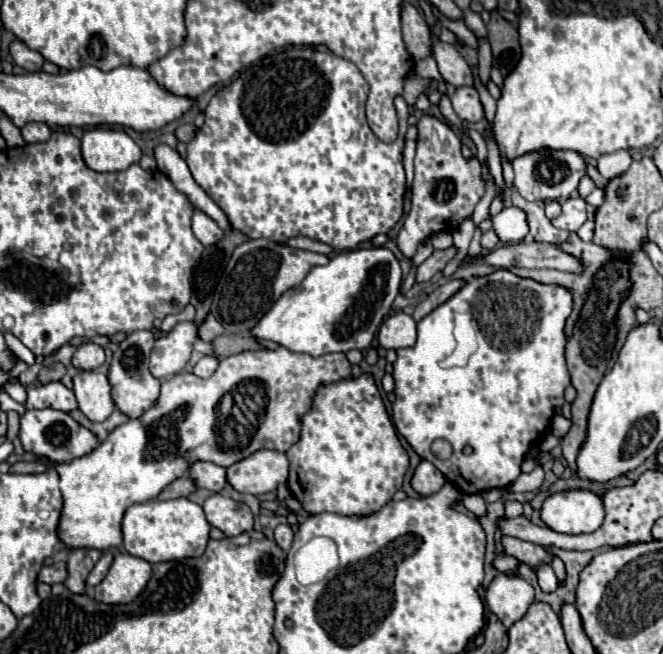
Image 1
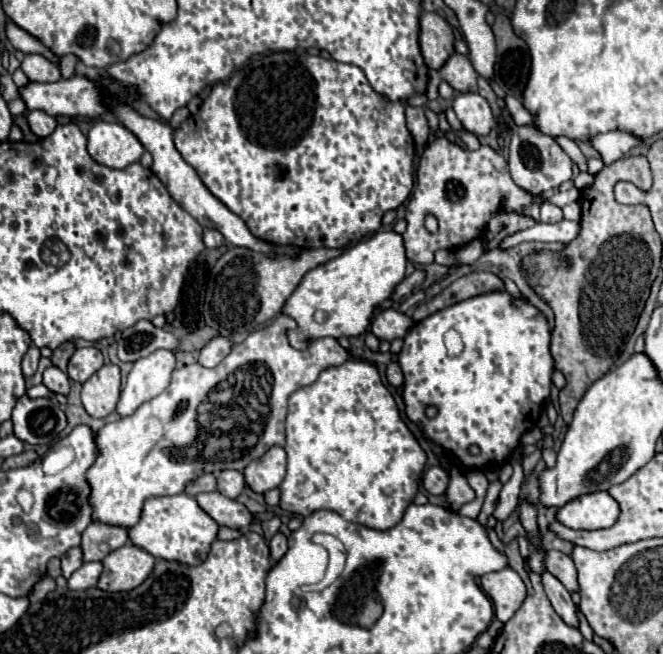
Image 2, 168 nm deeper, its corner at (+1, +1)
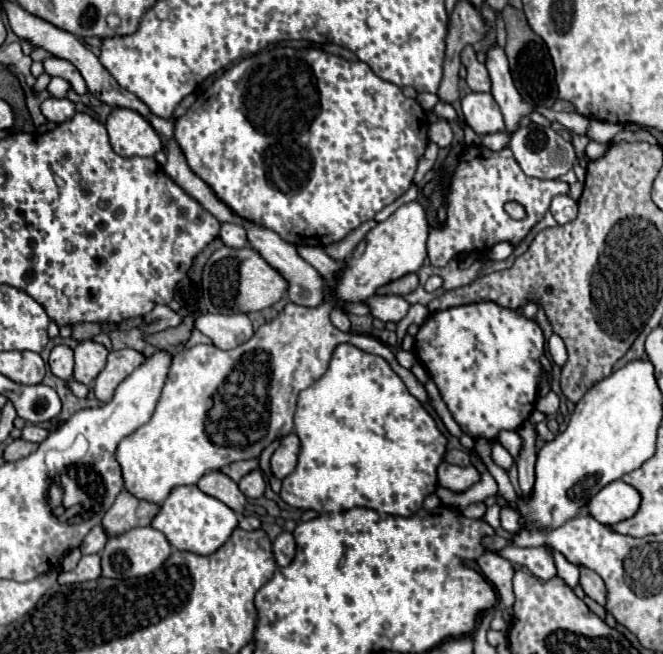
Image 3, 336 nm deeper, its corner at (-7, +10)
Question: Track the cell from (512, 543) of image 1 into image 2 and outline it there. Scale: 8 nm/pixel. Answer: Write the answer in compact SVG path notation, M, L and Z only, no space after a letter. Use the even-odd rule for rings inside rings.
M547 550L545 554L533 552L531 558L529 558L529 566L531 566L531 570L535 570L539 574L543 570L549 570L555 578L561 580L561 584L569 592L579 592L579 586L577 586L577 570L575 570L573 560L567 554L557 552L557 550Z

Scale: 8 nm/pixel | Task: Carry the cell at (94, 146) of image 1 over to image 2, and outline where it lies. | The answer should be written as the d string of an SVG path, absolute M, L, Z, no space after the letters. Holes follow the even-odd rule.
M95 122L87 140L87 150L93 160L117 170L139 162L145 152L139 138L119 122Z

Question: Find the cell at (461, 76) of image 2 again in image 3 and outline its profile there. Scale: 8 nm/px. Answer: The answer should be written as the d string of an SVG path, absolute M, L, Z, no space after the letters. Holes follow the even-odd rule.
M467 45L461 53L461 63L467 69L467 85L471 91L491 91L491 81L485 65L475 57L475 51L471 45Z

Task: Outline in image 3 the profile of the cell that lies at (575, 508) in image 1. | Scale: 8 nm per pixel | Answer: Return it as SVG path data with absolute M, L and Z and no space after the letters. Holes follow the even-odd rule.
M613 481L591 497L591 501L587 503L587 511L599 523L613 525L629 519L639 509L639 501L639 493L631 485L623 481Z

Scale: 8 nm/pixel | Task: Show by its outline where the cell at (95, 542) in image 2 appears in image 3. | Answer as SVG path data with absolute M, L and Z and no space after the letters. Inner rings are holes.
M121 491L113 507L103 515L101 527L107 537L117 537L135 527L149 525L157 509L159 505L149 505L149 501L137 501L135 497L129 497L129 493Z

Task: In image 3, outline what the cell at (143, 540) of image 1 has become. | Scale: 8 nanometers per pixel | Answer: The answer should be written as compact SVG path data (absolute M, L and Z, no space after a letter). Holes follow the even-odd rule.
M189 485L171 489L169 497L159 507L159 513L153 517L151 527L161 531L167 541L179 551L209 555L215 553L229 539L231 531L237 527L237 515L219 499L201 493L195 485Z

